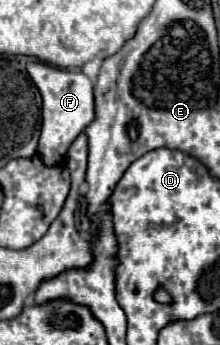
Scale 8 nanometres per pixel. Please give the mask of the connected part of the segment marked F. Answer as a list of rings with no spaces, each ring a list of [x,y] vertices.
[[[29,63],[27,71],[43,97],[43,107],[41,107],[43,123],[41,123],[37,153],[45,165],[63,163],[63,157],[73,139],[95,119],[93,83],[79,69],[57,69],[45,63]]]

